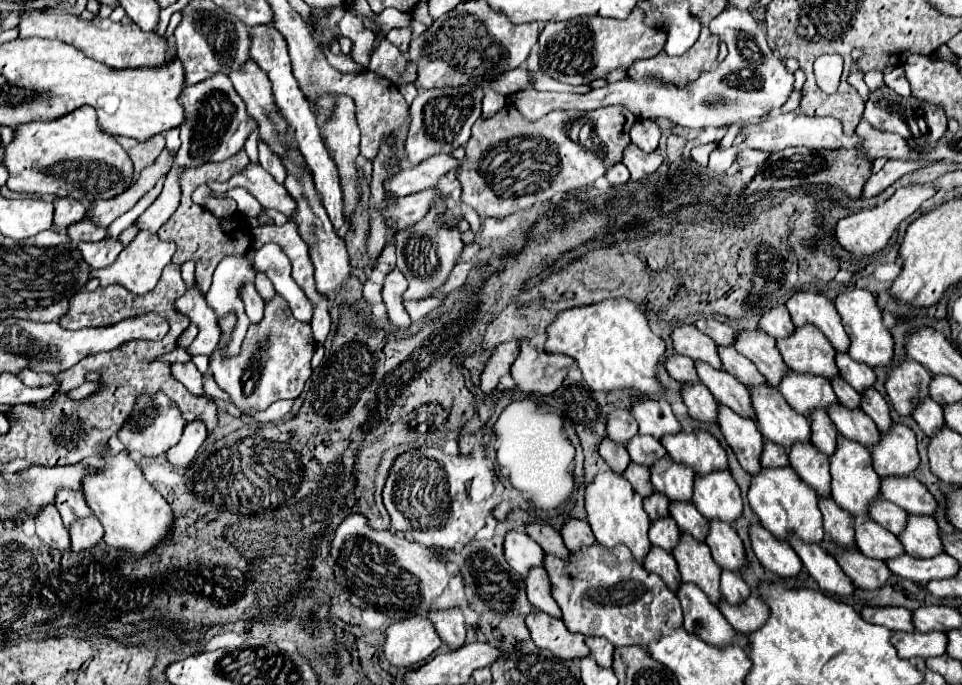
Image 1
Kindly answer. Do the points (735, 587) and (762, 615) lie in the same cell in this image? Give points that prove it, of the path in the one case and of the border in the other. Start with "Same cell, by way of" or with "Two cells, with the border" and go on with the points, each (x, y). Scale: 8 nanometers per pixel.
Two cells, with the border (723, 599), (726, 602), (728, 602), (729, 605), (739, 606), (740, 604), (743, 604), (745, 602), (745, 599), (748, 599), (752, 594)

